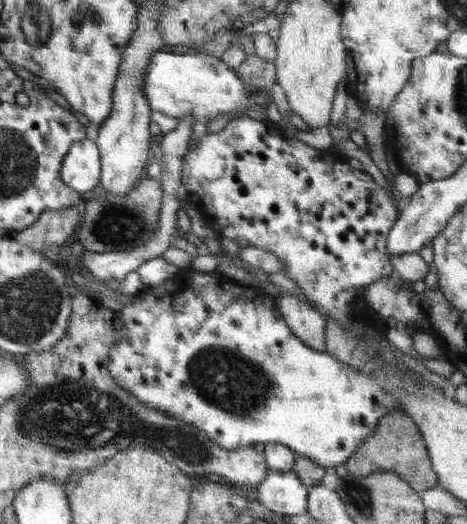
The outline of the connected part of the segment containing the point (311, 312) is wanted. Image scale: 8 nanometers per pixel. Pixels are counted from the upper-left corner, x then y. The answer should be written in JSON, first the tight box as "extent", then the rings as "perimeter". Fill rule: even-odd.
{"extent":[277,294,326,350],"perimeter":[[[289,294],[278,297],[277,305],[281,316],[292,330],[292,334],[308,348],[325,350],[326,317],[309,303],[293,299]]]}

